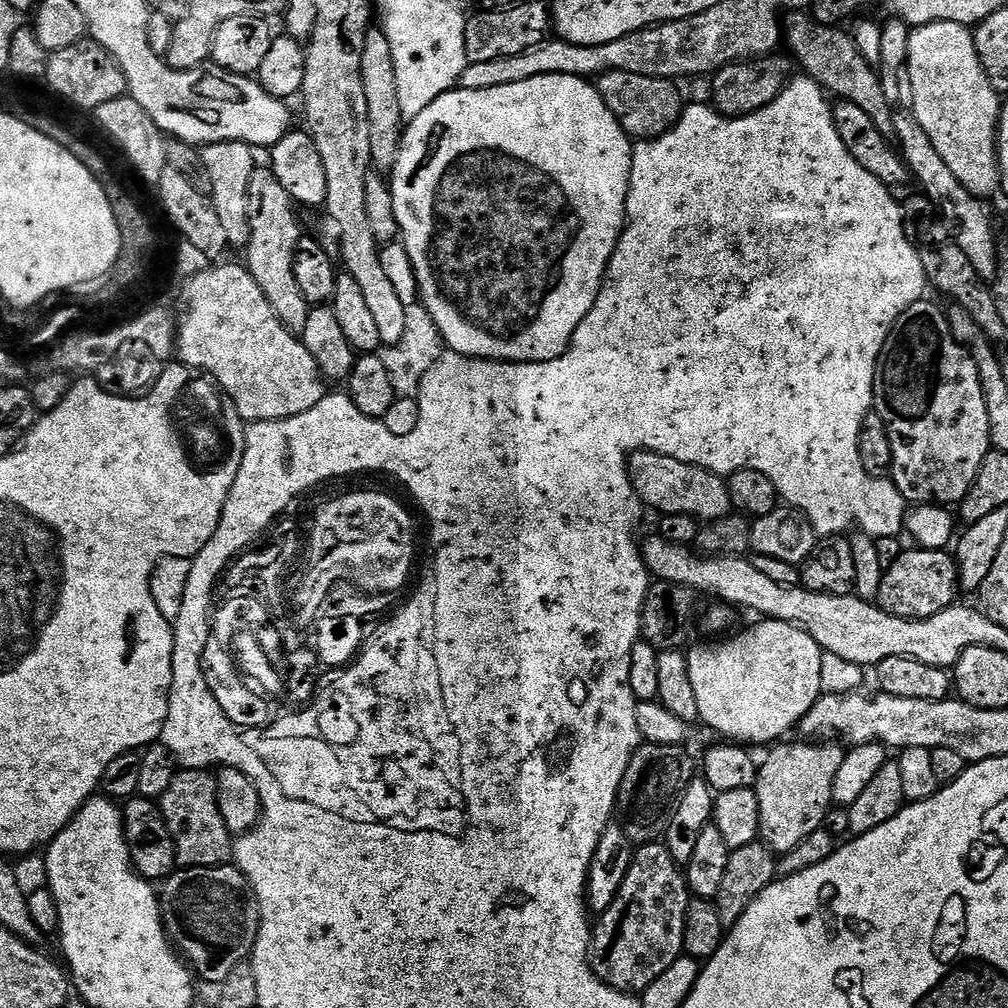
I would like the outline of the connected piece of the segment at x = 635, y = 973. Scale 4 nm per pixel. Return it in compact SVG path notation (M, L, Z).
M663 842L646 844L637 847L630 866L630 874L626 874L626 882L622 890L618 890L618 898L594 924L590 963L592 972L604 984L609 984L614 990L629 994L642 994L674 962L684 951L684 927L686 926L686 910L690 893L688 881L684 878L684 868L670 854L668 845Z

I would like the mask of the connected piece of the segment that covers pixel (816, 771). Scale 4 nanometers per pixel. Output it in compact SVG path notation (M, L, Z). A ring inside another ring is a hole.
M781 743L776 746L781 748L773 747L773 752L758 764L760 773L755 789L760 815L760 840L776 854L794 850L802 838L810 838L810 834L823 829L827 812L834 804L834 777L844 761L845 749L839 743L800 743L804 744Z

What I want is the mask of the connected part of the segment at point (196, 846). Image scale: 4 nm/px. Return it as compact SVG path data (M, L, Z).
M184 768L177 771L170 790L158 801L160 812L174 838L176 863L180 868L216 868L220 864L232 864L234 860L234 837L222 822L222 810L218 810L216 777L202 768Z

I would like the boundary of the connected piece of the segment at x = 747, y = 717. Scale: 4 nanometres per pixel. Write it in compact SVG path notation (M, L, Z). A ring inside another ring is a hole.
M764 618L756 623L760 624L738 633L733 640L700 644L686 652L702 724L713 728L720 735L717 737L744 746L771 745L784 738L779 736L791 728L793 731L822 695L824 652L818 642L804 629L781 620Z

